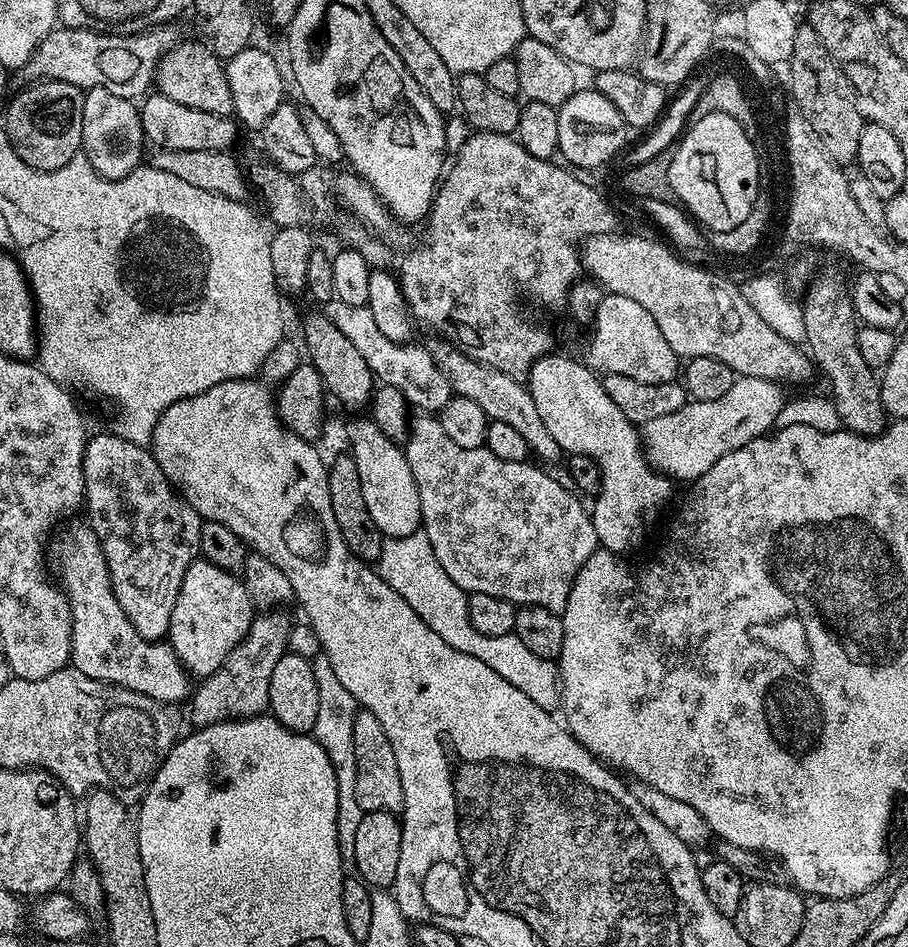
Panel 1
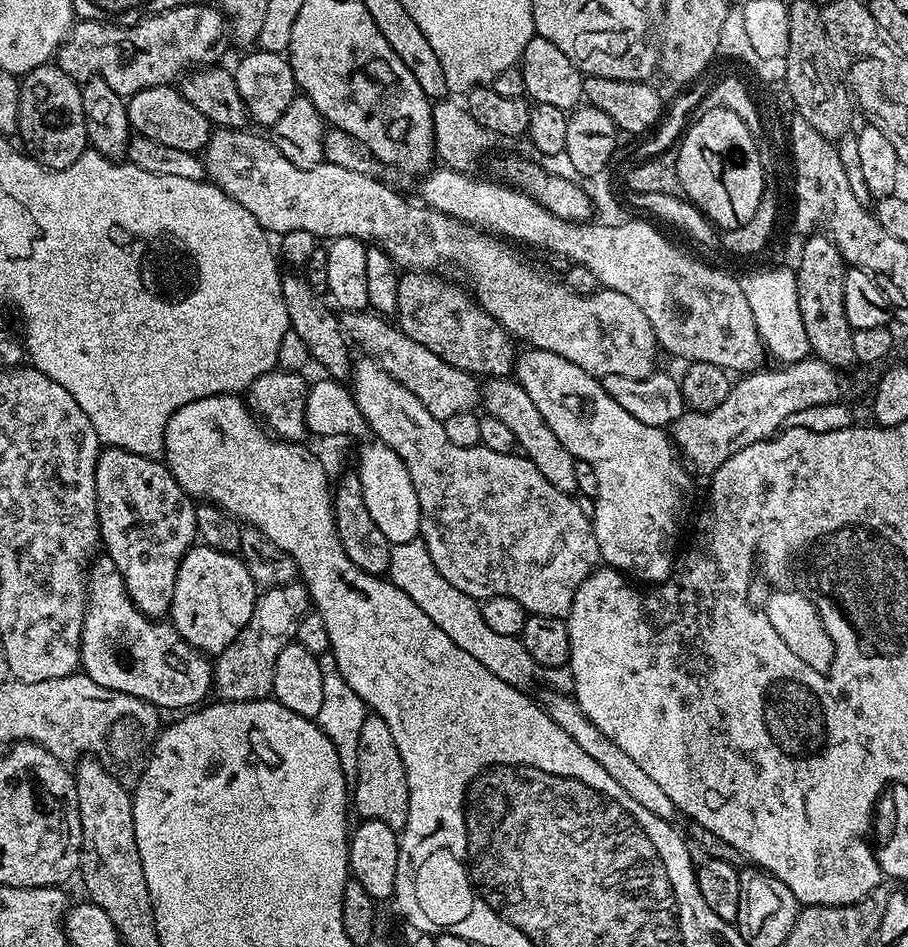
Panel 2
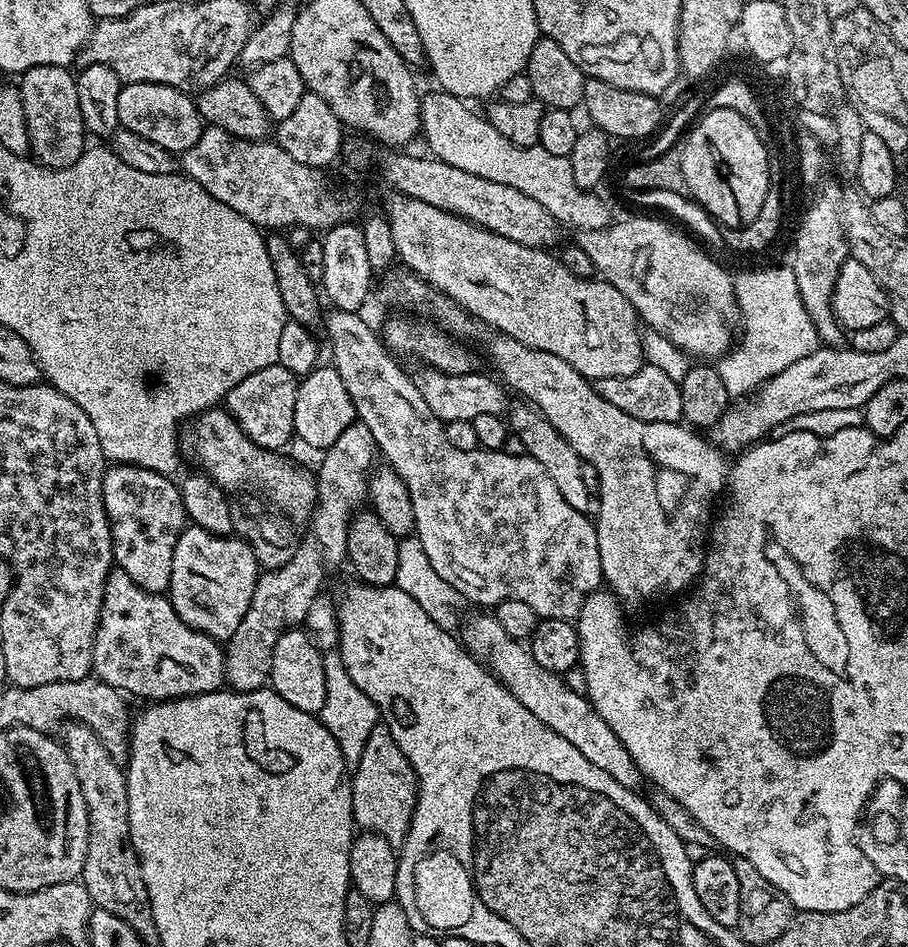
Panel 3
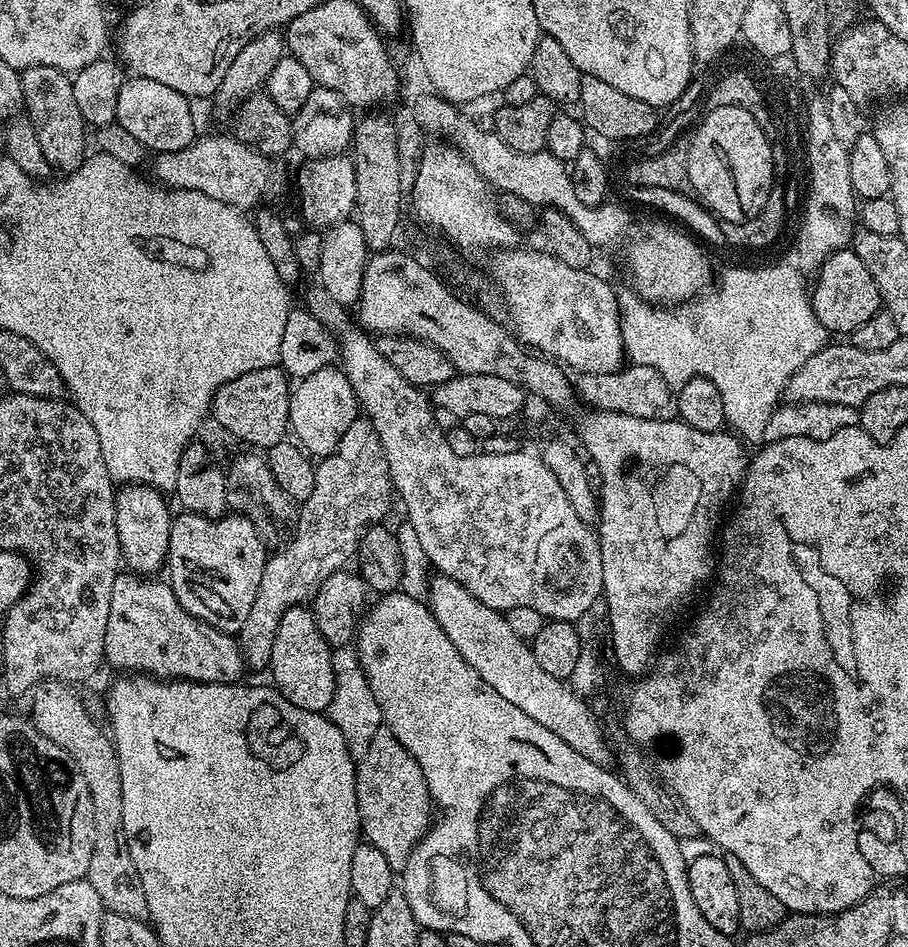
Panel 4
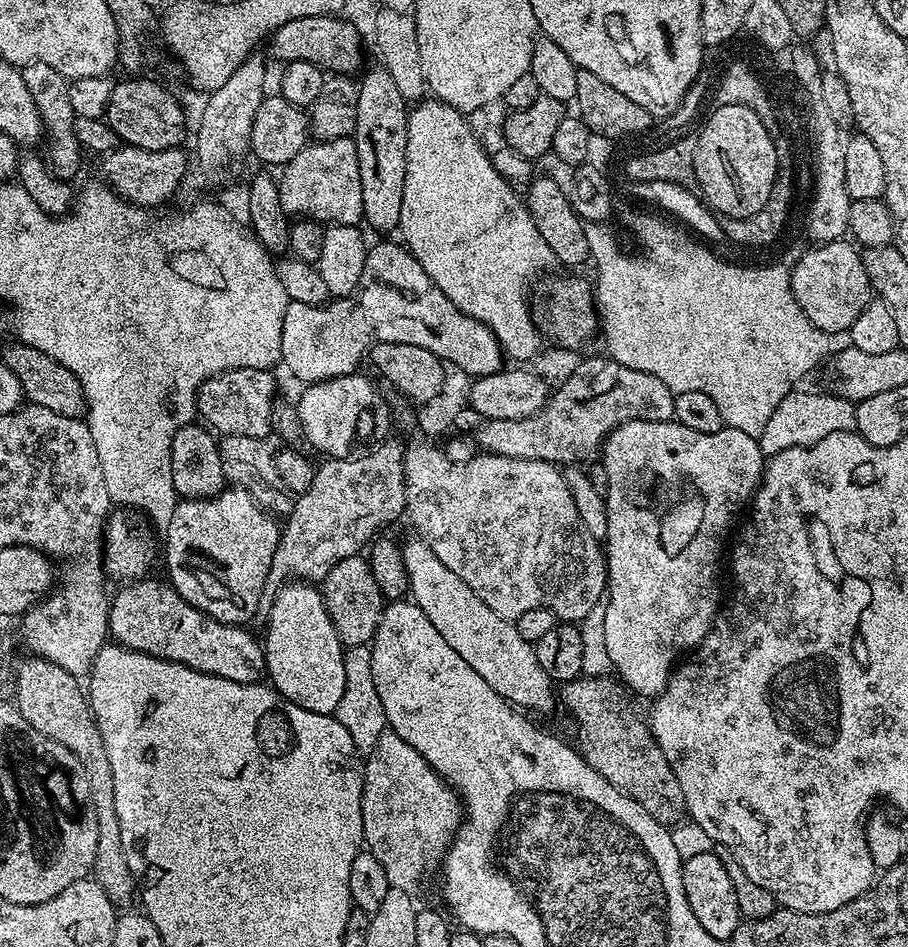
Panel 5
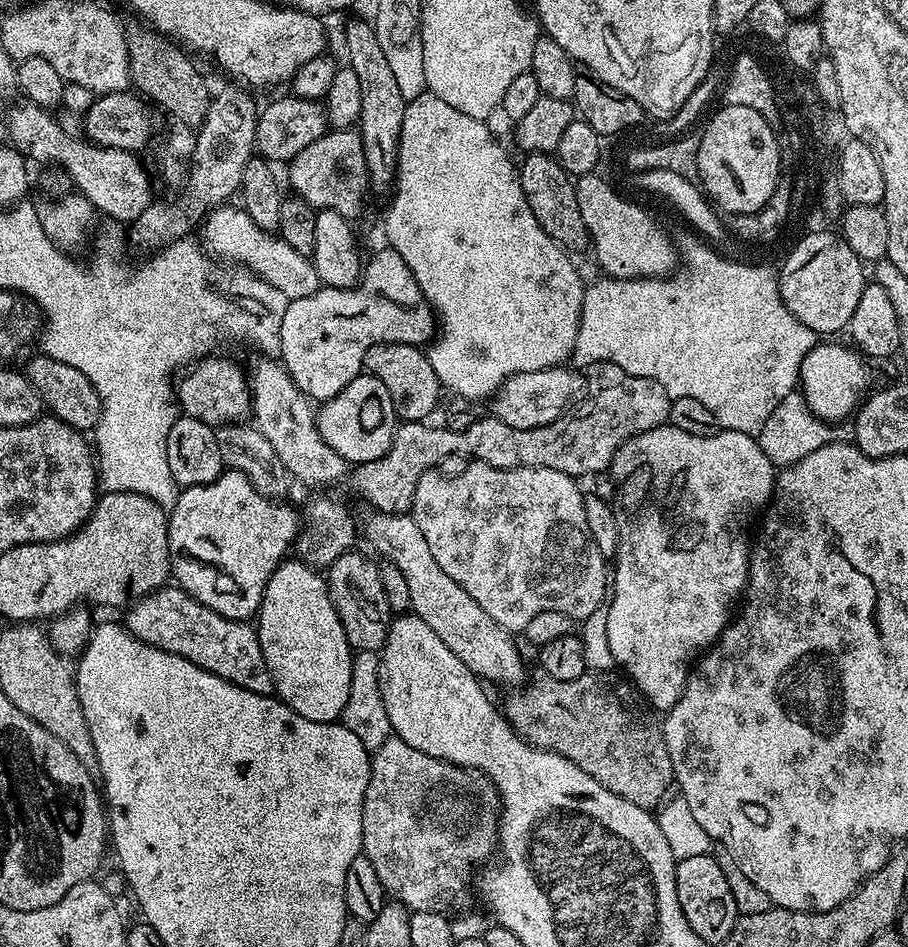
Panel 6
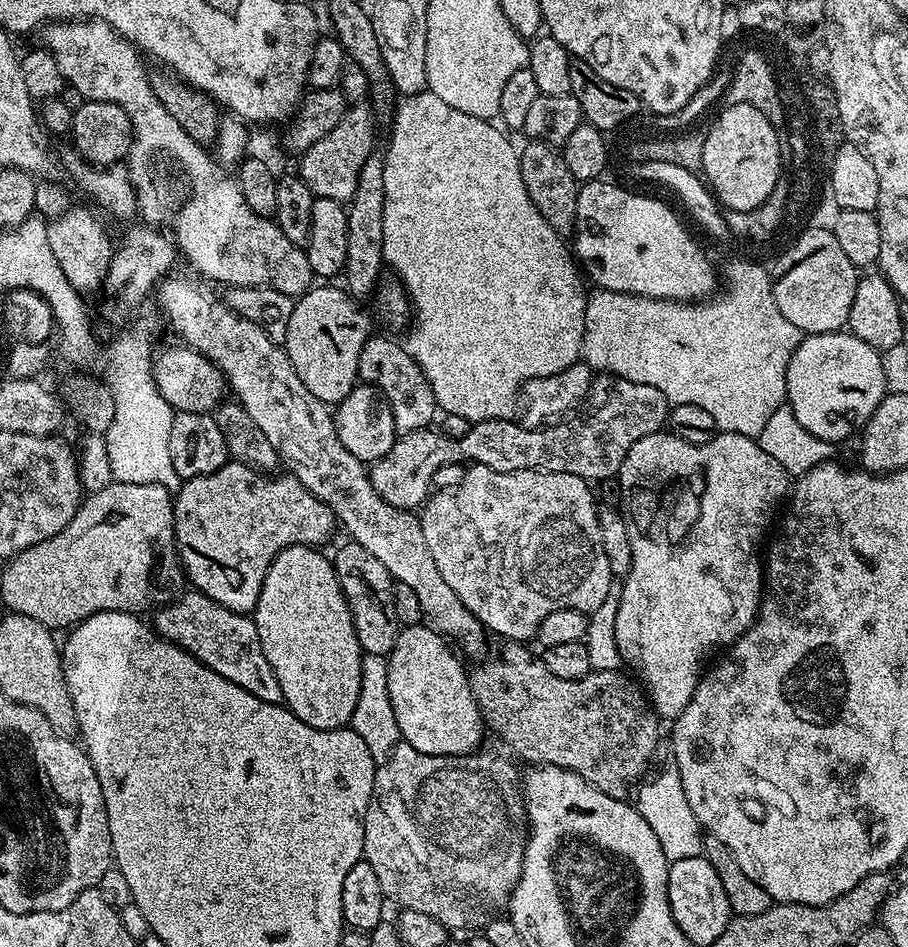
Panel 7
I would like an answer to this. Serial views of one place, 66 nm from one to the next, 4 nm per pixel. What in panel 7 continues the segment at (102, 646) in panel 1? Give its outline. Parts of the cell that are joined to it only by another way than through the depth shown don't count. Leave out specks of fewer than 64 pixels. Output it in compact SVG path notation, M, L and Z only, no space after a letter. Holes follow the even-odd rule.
M188 590L179 598L165 604L162 608L155 609L154 627L163 640L177 644L182 650L186 650L195 660L202 662L214 674L222 674L230 682L242 686L242 690L250 690L262 702L271 704L284 704L282 686L278 686L278 678L274 678L274 670L270 670L270 662L266 662L266 653L262 650L262 642L258 638L255 619L243 612L235 612L218 602L214 602L206 594L195 590Z

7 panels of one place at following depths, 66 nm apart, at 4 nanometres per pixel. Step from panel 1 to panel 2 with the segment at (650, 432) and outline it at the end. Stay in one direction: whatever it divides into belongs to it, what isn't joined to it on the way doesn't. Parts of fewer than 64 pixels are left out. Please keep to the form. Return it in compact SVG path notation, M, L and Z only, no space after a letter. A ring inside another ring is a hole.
M817 358L772 367L776 368L768 366L761 371L741 375L733 383L730 394L726 394L724 401L719 406L714 406L714 410L705 412L686 410L670 425L673 445L697 473L700 471L711 474L718 466L722 466L722 462L726 462L726 458L738 454L738 450L746 450L746 446L754 446L754 442L772 439L785 427L786 418L789 418L790 414L807 410L812 406L823 406L826 403L839 404L847 401L847 396L852 392L852 380L847 376L849 375L847 371L837 370L826 361Z

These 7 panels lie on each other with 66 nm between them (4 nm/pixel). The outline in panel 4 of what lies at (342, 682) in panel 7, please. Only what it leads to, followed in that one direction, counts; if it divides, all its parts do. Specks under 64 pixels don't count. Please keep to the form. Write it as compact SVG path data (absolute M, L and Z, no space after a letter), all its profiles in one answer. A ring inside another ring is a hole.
M297 606L282 614L282 622L278 626L278 634L274 638L272 651L271 683L277 692L294 702L302 710L327 713L330 698L334 698L334 662L332 661L332 645L322 636L316 619L307 607Z

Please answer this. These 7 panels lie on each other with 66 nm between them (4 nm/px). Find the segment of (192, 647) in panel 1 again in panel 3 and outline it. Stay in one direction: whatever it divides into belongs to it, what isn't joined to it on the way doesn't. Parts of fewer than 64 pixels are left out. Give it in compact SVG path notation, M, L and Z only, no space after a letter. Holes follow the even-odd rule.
M188 526L178 538L178 546L174 546L174 566L166 595L186 626L227 642L234 630L238 630L238 622L242 622L254 598L254 586L261 571L252 545L239 536L215 536Z

